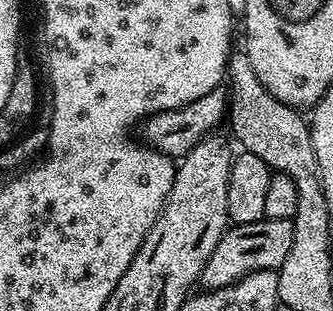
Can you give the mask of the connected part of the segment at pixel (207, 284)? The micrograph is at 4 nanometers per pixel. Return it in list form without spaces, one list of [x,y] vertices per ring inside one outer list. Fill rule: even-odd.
[[[260,220],[250,224],[233,224],[221,236],[211,258],[201,271],[200,287],[205,290],[220,290],[236,284],[253,272],[277,272],[287,262],[293,242],[292,220]]]

